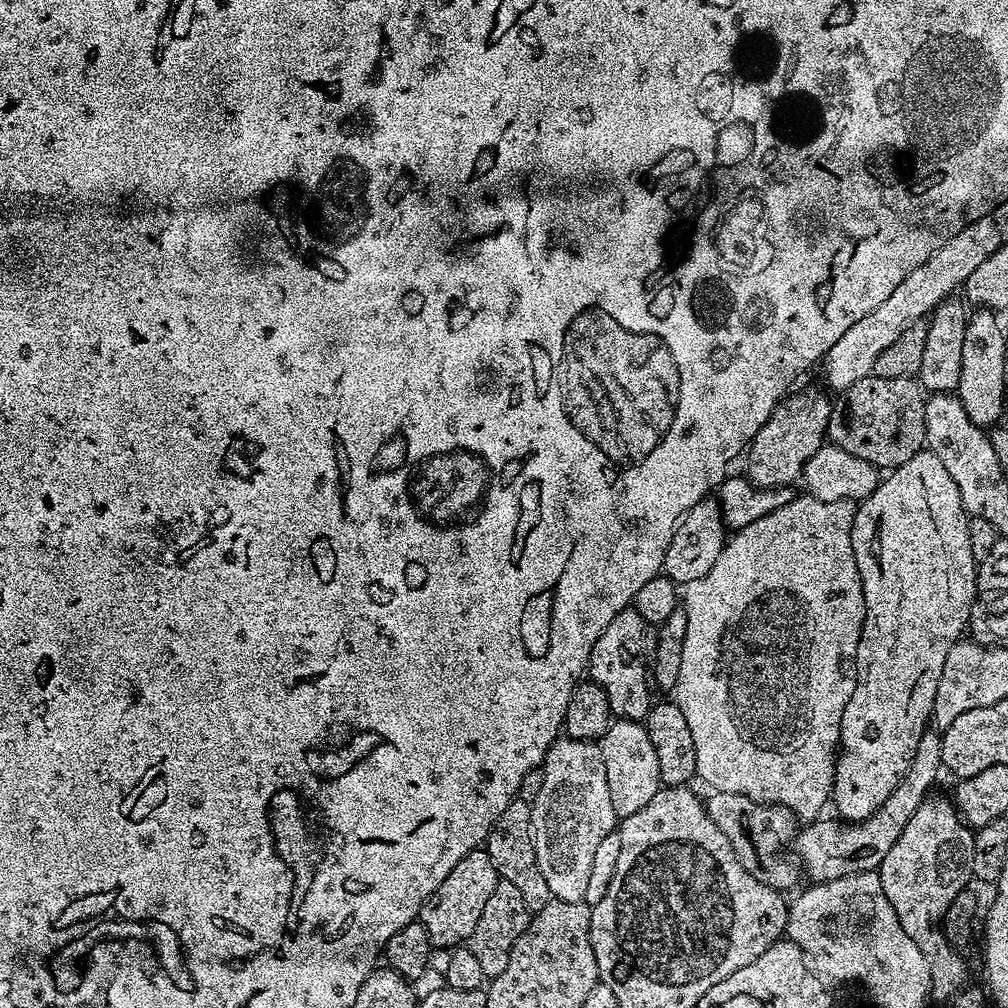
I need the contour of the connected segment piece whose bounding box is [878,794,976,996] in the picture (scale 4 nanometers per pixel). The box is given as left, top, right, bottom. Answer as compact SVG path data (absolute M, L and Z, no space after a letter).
M929 794L924 801L914 811L914 816L902 830L897 842L886 854L878 869L882 882L882 890L886 892L886 897L890 904L894 906L894 914L898 914L898 921L901 922L902 930L910 934L910 942L922 950L922 958L926 958L926 963L932 975L932 991L944 996L952 996L955 992L960 992L968 984L968 964L963 960L961 953L948 943L946 935L946 921L948 910L954 902L954 898L969 887L968 883L973 883L974 877L972 867L974 866L974 850L976 849L976 837L973 829L965 824L955 803L944 796Z

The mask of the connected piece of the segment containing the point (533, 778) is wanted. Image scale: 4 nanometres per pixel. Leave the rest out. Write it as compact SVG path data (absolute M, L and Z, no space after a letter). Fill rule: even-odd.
M533 770L524 775L522 786L510 802L510 806L502 810L486 841L486 851L490 862L494 862L494 870L500 875L501 880L512 883L521 892L522 902L526 902L528 911L532 914L543 910L554 899L550 894L550 886L546 886L546 878L542 878L542 870L538 870L536 841L532 830L532 811L543 777L543 771L540 770Z

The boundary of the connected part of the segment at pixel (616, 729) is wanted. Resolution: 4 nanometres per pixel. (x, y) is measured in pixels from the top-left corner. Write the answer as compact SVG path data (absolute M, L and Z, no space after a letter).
M615 719L606 734L601 737L599 746L606 765L610 800L617 819L638 813L662 787L658 754L654 751L647 727L641 721Z

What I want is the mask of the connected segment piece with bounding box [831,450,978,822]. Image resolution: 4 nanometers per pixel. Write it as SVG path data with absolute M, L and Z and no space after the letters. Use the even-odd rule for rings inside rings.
M921 450L910 458L898 469L887 473L888 480L881 479L876 485L875 492L871 492L857 507L856 517L852 523L852 545L854 546L854 558L858 566L858 574L864 591L864 629L858 642L858 654L856 655L856 689L842 714L840 723L840 746L836 757L836 780L832 784L831 799L836 800L836 808L845 821L855 822L867 819L874 814L884 802L890 798L896 787L901 784L911 760L918 749L919 739L930 728L933 719L932 707L934 706L934 694L938 694L938 678L942 678L942 666L946 666L946 654L956 641L965 635L969 627L971 608L978 599L976 587L976 569L978 562L970 550L970 534L968 533L968 521L970 519L962 506L962 498L958 494L958 486L954 486L954 478L950 478L946 466L938 462L938 458L930 450Z

